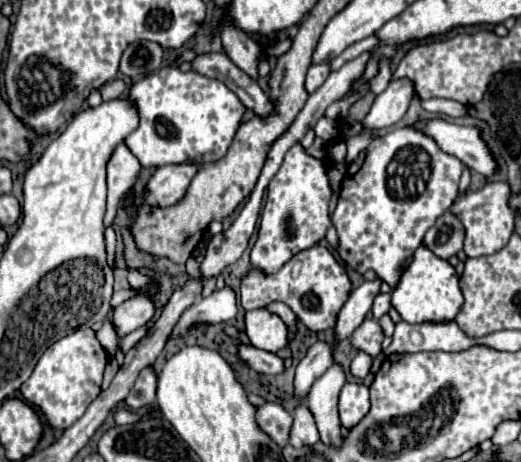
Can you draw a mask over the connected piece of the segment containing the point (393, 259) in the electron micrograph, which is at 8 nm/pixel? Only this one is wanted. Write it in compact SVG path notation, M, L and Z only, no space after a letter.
M407 125L375 139L347 167L333 227L339 235L337 253L357 273L373 269L391 287L401 277L401 263L421 245L425 231L459 195L463 163L441 151L433 137Z

